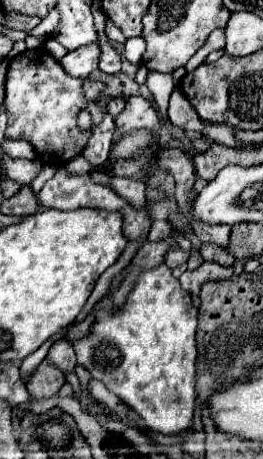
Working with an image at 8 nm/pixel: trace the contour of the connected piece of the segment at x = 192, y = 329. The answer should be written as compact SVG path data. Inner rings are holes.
M161 264L159 268L143 270L139 274L137 284L133 286L125 306L119 312L115 312L115 314L97 312L95 328L91 330L91 334L87 338L83 338L83 340L79 340L75 344L75 354L77 354L77 362L81 366L85 366L95 380L101 380L113 394L117 394L127 406L131 406L147 422L147 428L151 432L165 434L165 436L181 436L181 432L185 432L185 430L189 430L193 426L193 412L195 412L195 406L197 406L197 392L195 392L195 382L197 382L197 372L195 372L195 356L197 356L197 350L195 350L195 332L197 332L197 308L193 306L191 296L179 286L179 280L171 276L171 270L165 264Z

